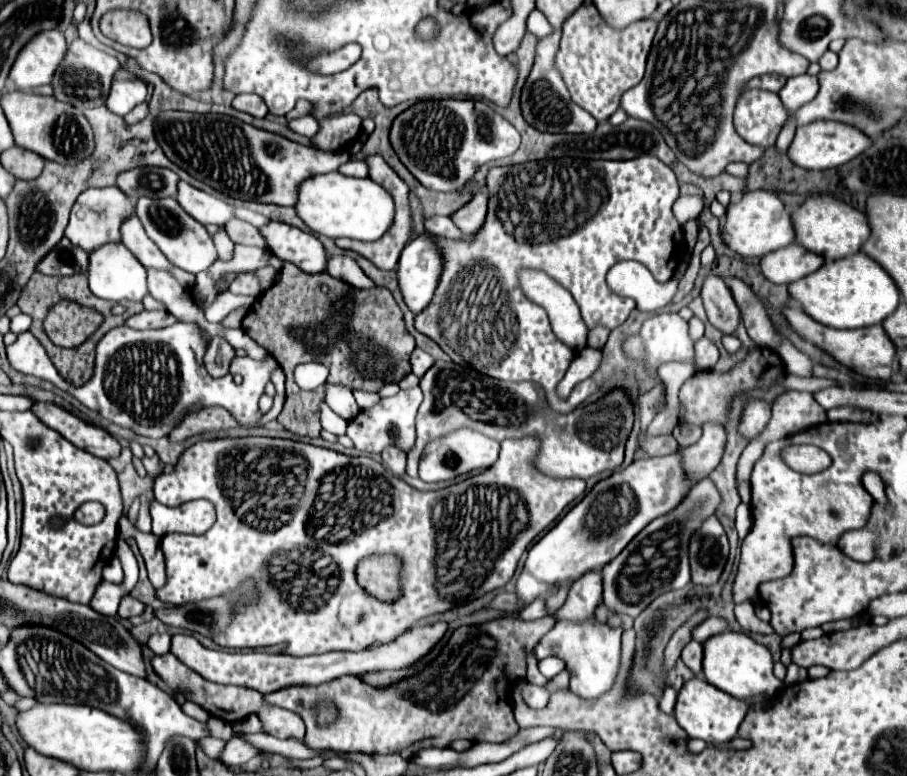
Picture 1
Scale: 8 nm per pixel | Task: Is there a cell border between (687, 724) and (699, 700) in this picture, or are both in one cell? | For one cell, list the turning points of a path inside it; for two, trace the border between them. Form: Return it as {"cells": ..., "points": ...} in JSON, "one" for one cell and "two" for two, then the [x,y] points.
{"cells":"one","points":[[700,714]]}

